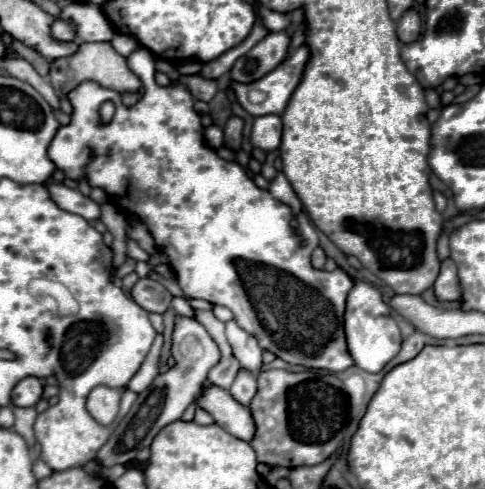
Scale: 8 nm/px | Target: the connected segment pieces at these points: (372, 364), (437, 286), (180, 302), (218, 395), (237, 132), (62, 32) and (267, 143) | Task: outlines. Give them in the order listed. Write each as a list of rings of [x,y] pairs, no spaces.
[[[356,277],[354,287],[350,289],[350,295],[346,299],[346,315],[344,315],[344,331],[346,331],[346,345],[348,351],[354,359],[354,365],[368,371],[368,373],[378,373],[382,367],[400,351],[400,329],[396,321],[392,319],[392,309],[384,303],[380,291]]]
[[[444,259],[438,279],[434,281],[434,297],[438,301],[458,301],[460,299],[460,287],[456,277],[456,265],[452,259]]]
[[[174,297],[172,299],[172,303],[170,303],[170,307],[178,313],[178,315],[186,315],[186,317],[194,317],[194,313],[192,313],[192,307],[188,305],[188,301],[184,299],[184,297]]]
[[[216,385],[204,387],[196,397],[196,405],[208,411],[214,421],[238,439],[250,441],[254,437],[254,421],[248,407],[240,405],[232,395]]]
[[[232,115],[226,121],[224,139],[226,139],[226,147],[228,149],[232,149],[232,151],[238,151],[240,149],[240,143],[242,143],[242,127],[244,127],[244,119],[242,117]]]
[[[56,19],[52,25],[52,35],[58,41],[76,41],[78,37],[74,35],[74,23],[66,23],[66,19]]]
[[[278,115],[256,117],[250,135],[250,143],[254,147],[260,147],[262,151],[278,149],[280,137],[282,137],[282,119]]]

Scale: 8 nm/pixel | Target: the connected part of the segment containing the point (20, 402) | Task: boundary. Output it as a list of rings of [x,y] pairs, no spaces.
[[[24,377],[12,391],[12,403],[18,407],[34,407],[42,397],[42,381],[36,377]]]

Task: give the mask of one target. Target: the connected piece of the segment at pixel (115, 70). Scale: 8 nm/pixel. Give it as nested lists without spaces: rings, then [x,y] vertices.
[[[80,43],[78,51],[74,55],[68,55],[66,59],[56,59],[50,67],[50,83],[52,87],[56,89],[56,93],[60,97],[66,97],[66,93],[76,87],[78,83],[82,81],[96,81],[98,85],[102,87],[108,87],[108,89],[114,89],[118,93],[124,93],[124,91],[138,91],[140,87],[140,79],[130,71],[128,63],[126,63],[126,57],[118,55],[112,47],[112,43]]]

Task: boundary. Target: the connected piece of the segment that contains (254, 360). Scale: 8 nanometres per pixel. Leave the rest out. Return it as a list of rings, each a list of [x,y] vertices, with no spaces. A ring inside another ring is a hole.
[[[236,321],[226,323],[226,337],[240,365],[258,375],[262,367],[262,349],[256,343],[256,337],[244,331]]]

